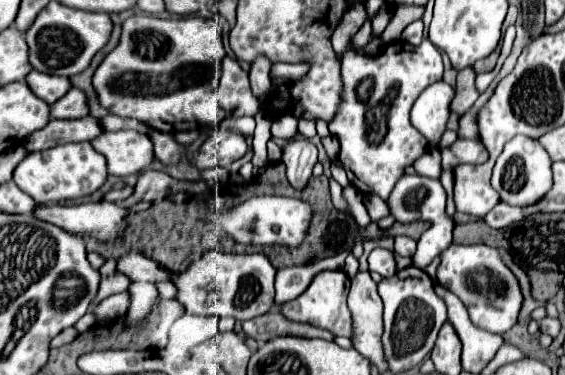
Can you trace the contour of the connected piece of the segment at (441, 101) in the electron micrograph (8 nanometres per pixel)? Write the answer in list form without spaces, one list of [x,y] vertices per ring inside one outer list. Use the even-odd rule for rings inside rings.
[[[444,80],[428,86],[412,106],[412,126],[424,134],[430,146],[438,146],[450,118],[450,102],[454,88]]]

